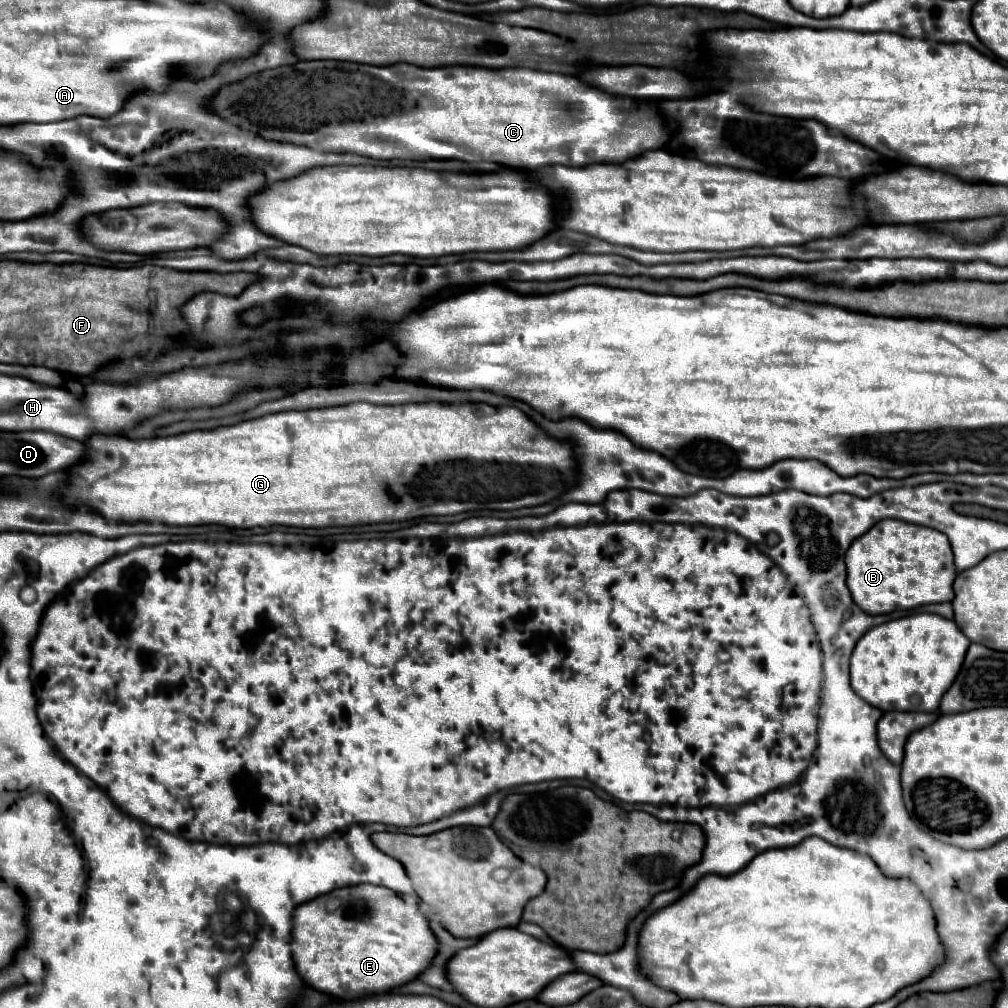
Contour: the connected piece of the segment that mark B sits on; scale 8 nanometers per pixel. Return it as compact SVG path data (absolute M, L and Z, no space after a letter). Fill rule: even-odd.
M896 519L880 521L850 545L846 569L852 599L868 615L910 611L928 603L948 603L954 599L952 583L956 569L950 543L944 533L930 527Z

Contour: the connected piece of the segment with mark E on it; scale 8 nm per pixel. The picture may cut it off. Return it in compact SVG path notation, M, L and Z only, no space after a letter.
M356 885L334 889L296 907L292 915L292 961L302 981L336 999L358 999L362 995L386 993L422 973L436 955L436 937L428 927L428 919L418 907L416 895L402 897L386 887Z

